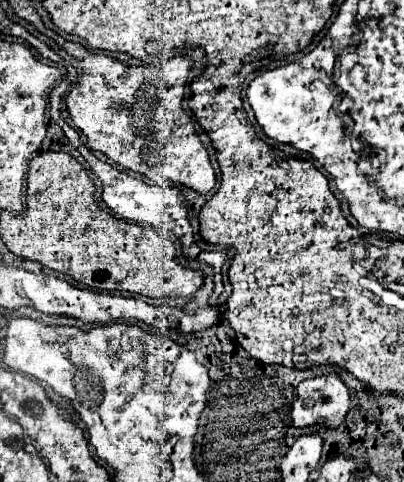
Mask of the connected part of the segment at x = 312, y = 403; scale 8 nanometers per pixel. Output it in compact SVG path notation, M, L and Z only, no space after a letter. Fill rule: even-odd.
M334 372L302 380L296 386L296 394L292 402L292 420L298 428L316 422L326 422L328 428L336 428L344 422L350 408L348 388Z

